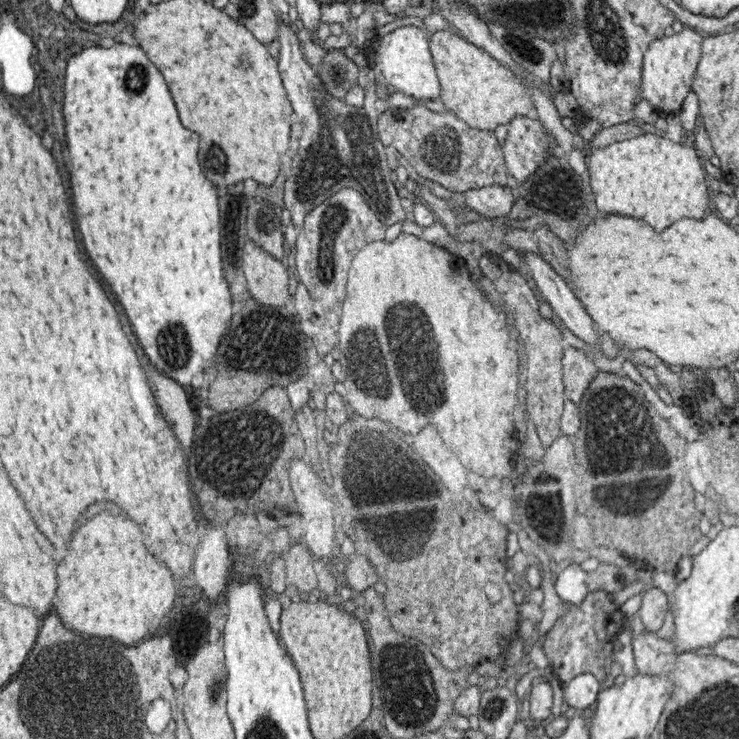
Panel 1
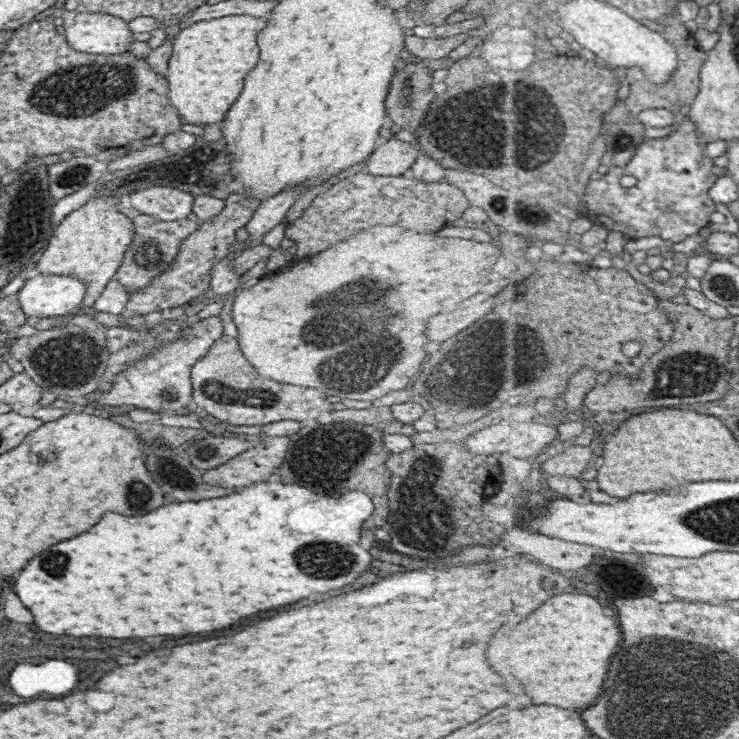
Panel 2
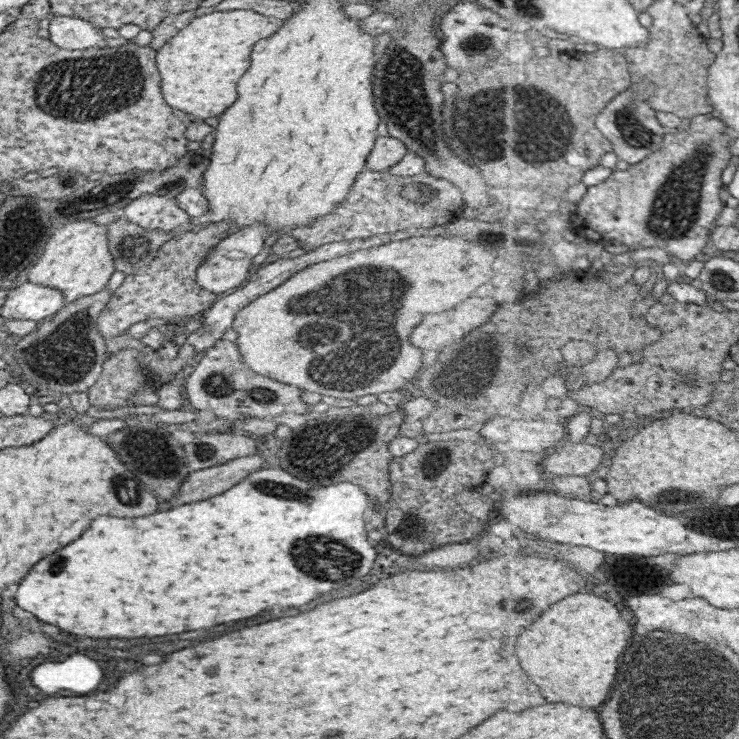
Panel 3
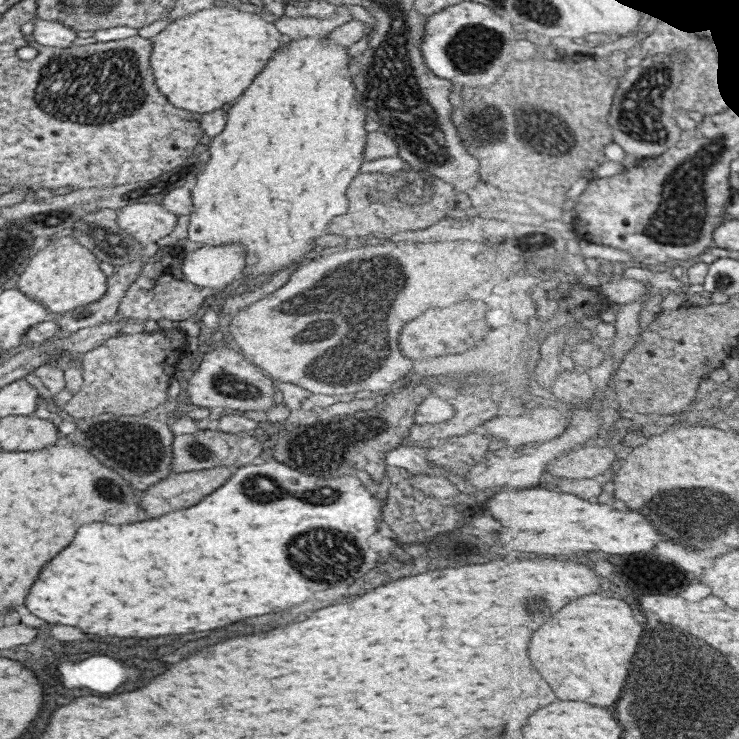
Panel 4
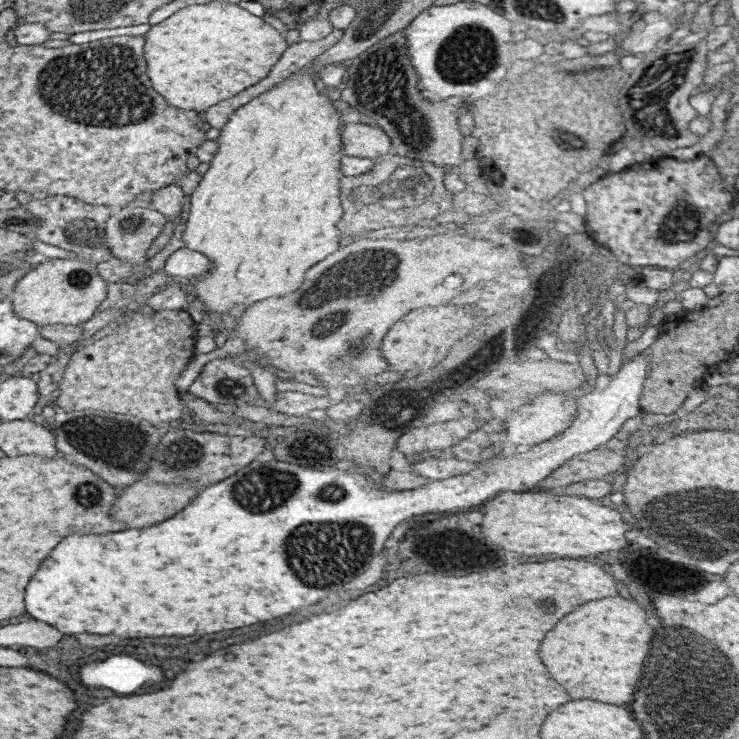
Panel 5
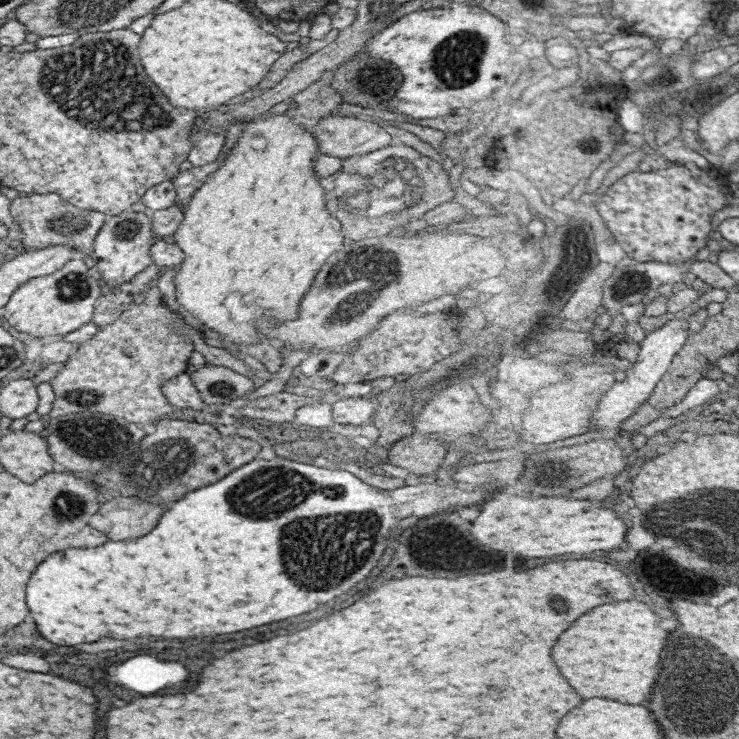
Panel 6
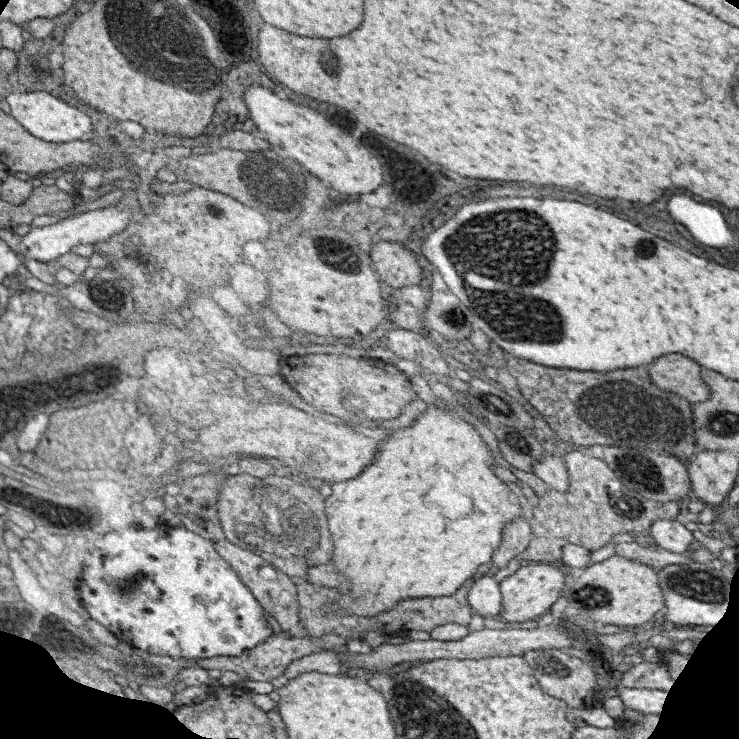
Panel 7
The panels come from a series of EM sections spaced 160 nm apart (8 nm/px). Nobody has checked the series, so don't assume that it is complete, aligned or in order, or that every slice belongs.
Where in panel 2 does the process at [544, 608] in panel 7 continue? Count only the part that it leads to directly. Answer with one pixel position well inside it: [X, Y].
[168, 204]

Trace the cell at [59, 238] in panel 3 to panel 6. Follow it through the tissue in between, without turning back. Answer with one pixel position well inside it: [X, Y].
[54, 304]

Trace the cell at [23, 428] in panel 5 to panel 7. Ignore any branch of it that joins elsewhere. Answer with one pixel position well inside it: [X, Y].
[714, 474]

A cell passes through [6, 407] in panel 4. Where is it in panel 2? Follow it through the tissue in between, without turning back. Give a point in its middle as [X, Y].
[19, 390]

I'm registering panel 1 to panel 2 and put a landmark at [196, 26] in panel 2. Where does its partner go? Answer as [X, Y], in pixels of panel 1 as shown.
[687, 152]

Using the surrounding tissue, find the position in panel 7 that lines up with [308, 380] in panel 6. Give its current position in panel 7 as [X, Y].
[427, 394]

